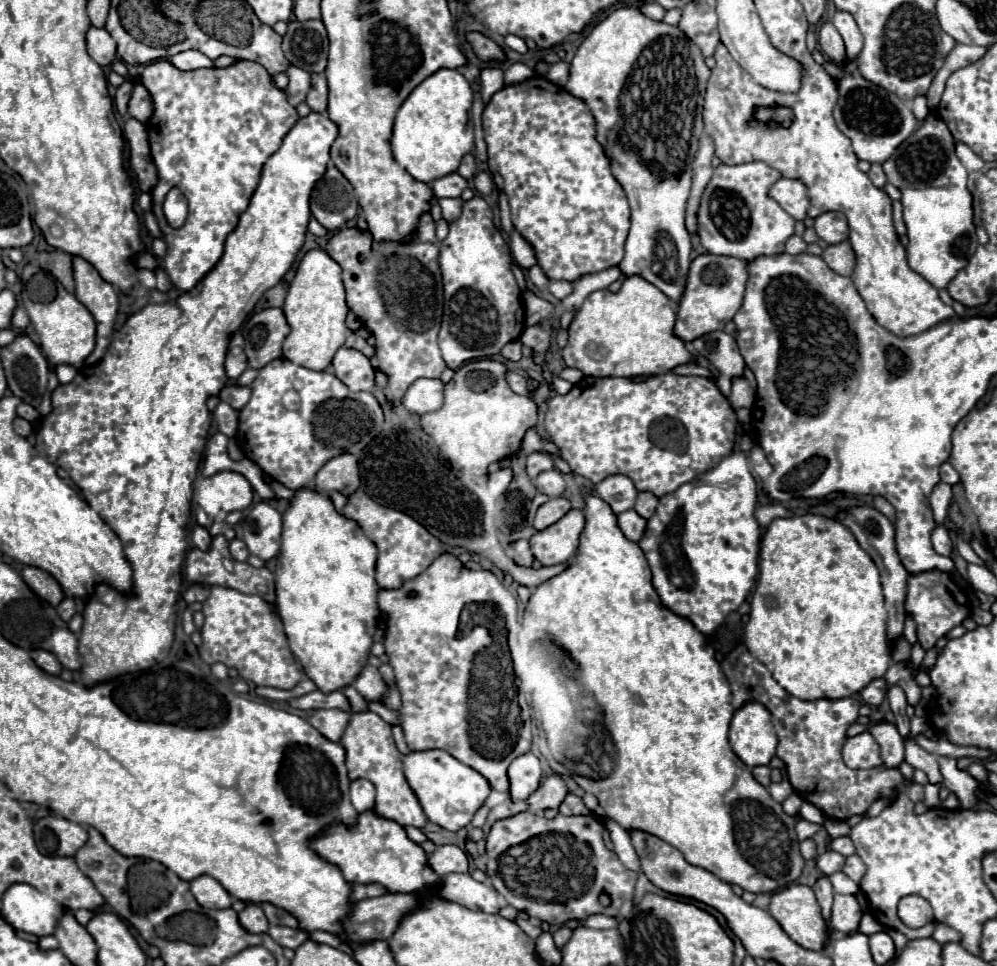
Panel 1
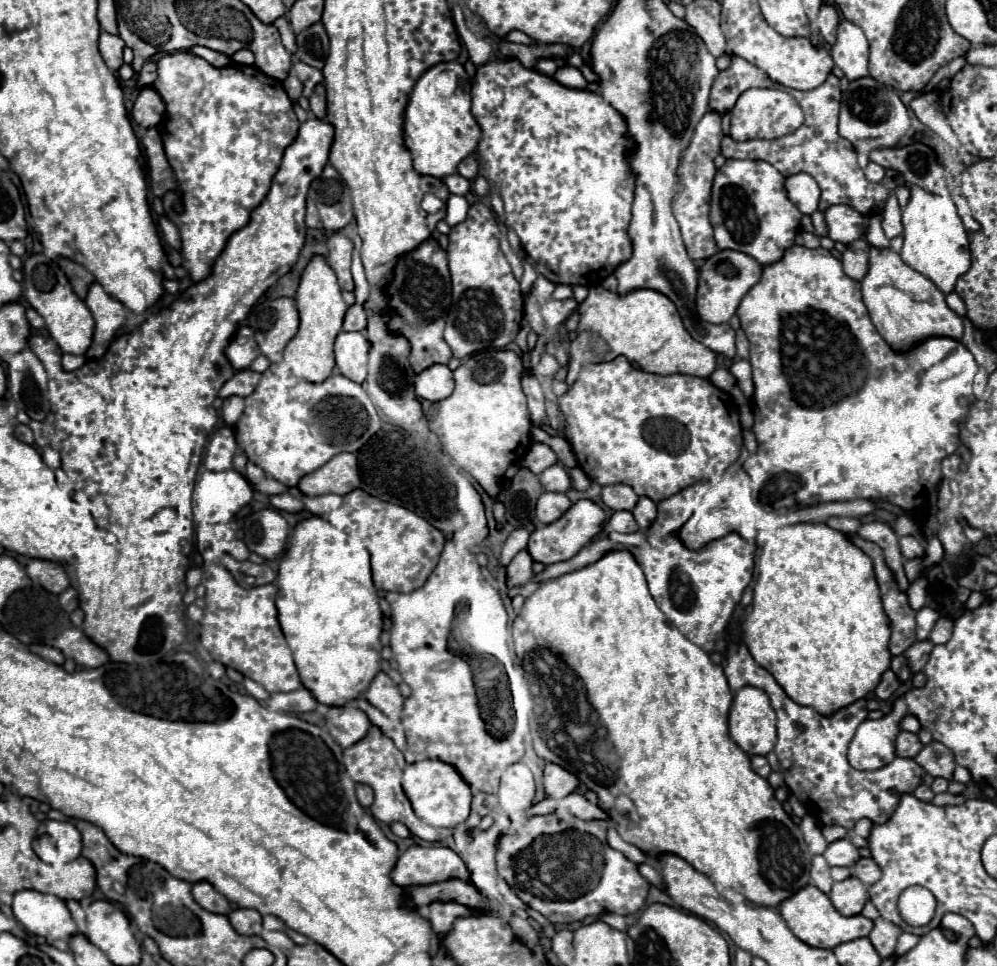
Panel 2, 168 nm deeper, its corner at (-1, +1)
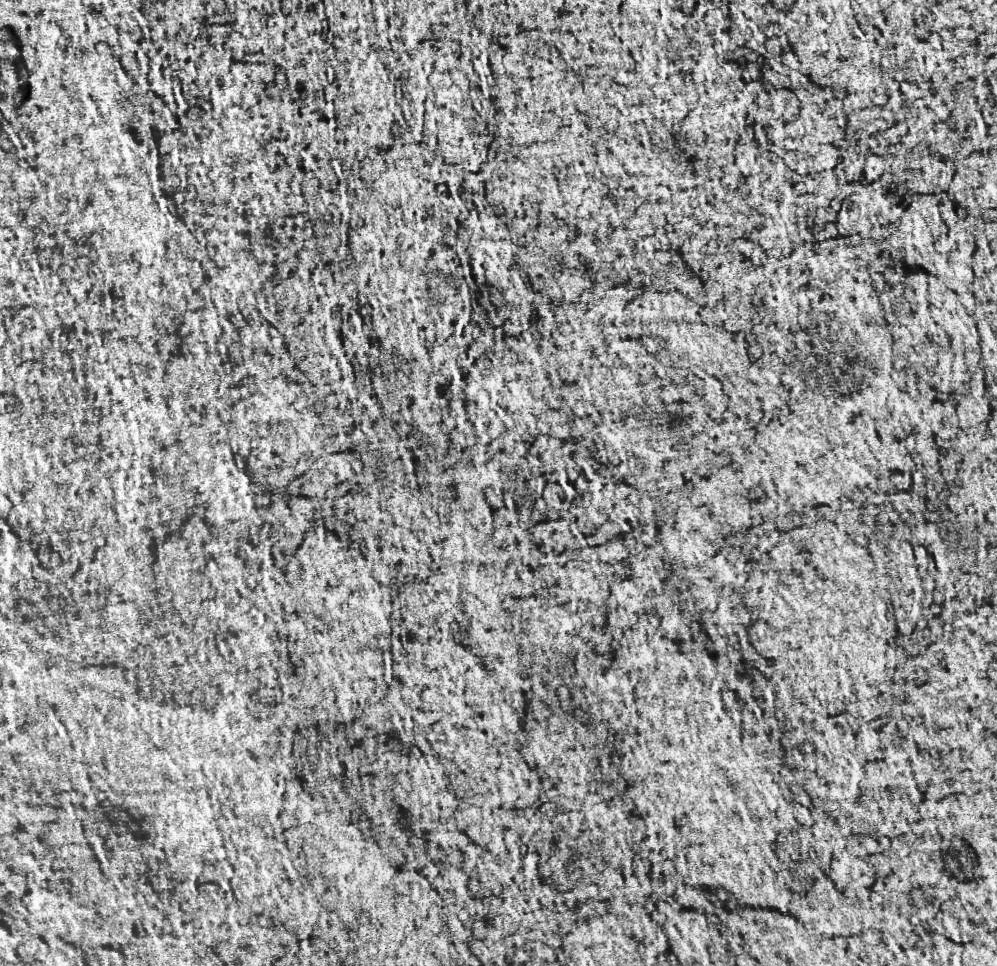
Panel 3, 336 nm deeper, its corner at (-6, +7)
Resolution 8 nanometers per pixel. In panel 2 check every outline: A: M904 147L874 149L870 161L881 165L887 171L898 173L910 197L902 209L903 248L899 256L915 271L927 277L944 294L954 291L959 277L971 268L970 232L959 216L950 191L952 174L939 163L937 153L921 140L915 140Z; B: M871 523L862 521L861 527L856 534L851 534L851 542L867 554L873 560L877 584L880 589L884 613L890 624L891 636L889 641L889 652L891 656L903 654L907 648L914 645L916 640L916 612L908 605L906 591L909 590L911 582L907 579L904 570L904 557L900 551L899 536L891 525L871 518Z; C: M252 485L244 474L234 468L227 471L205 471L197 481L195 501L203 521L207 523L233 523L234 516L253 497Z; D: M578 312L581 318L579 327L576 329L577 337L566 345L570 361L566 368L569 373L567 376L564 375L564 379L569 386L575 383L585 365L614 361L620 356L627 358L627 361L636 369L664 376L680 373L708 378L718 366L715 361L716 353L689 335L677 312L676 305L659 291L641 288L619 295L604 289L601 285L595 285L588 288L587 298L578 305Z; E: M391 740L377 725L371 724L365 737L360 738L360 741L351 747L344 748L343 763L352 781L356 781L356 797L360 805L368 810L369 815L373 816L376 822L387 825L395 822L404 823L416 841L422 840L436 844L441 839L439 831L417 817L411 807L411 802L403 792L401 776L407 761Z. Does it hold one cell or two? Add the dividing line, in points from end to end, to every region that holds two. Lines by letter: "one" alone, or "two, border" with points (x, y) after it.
A: one
B: two, border (856, 535), (873, 542), (880, 549), (884, 563), (890, 571), (896, 587), (905, 593)
C: one
D: one
E: two, border (356, 783), (366, 783), (373, 791), (373, 801), (368, 809)

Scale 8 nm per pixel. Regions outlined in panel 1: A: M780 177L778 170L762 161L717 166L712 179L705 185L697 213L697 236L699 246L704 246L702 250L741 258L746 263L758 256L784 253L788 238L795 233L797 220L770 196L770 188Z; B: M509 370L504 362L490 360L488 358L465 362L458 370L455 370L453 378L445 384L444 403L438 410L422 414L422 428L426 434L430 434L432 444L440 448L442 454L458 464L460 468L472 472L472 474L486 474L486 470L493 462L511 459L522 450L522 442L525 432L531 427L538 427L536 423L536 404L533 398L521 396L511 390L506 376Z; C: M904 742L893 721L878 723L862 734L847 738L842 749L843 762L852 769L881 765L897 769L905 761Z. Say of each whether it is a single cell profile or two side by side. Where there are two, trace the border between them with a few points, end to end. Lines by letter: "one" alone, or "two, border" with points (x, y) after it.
A: one
B: one
C: two, border (868, 729), (878, 744), (879, 755), (883, 764)

